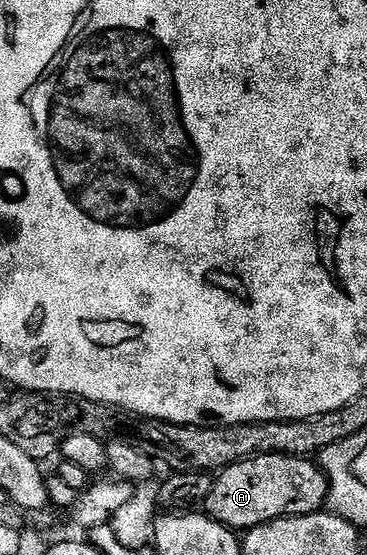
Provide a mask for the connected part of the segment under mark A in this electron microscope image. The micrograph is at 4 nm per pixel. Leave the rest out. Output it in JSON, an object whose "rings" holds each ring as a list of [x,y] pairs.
{"rings":[[[254,455],[217,472],[212,489],[204,501],[204,511],[231,531],[245,533],[252,527],[259,527],[273,519],[282,519],[286,515],[310,515],[314,511],[323,510],[329,498],[330,483],[313,458],[301,455]]]}

